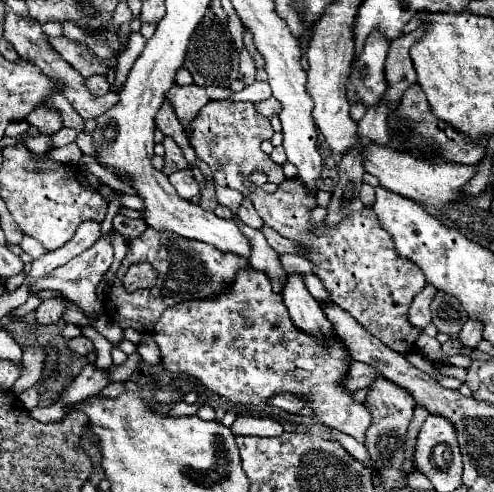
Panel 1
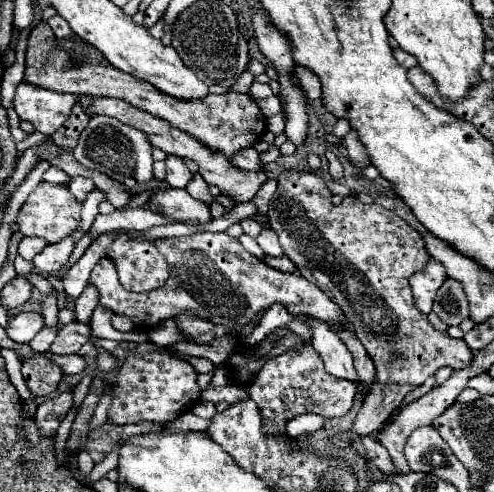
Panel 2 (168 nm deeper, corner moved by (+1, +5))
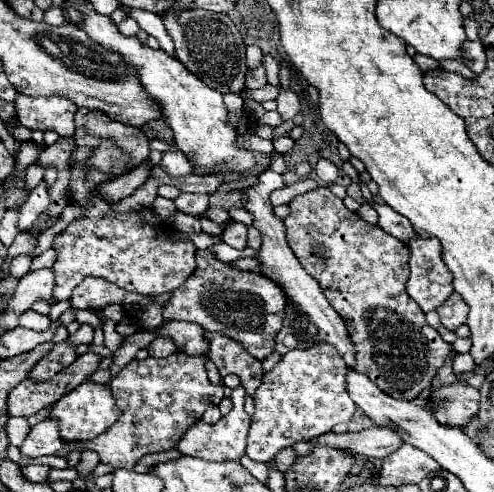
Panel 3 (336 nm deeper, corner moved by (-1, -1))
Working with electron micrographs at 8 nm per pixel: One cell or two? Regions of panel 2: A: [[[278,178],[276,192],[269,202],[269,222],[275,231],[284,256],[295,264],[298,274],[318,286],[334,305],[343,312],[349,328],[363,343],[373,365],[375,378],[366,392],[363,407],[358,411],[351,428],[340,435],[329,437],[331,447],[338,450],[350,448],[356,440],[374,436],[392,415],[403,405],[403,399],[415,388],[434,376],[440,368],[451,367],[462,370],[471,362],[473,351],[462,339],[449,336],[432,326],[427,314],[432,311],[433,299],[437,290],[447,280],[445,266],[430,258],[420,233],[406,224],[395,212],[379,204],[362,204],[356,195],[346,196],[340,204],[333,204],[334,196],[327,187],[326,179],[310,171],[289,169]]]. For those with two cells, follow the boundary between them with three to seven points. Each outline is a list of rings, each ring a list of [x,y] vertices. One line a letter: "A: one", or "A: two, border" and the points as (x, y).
A: two, border (430, 258), (408, 278), (414, 304), (426, 314)

